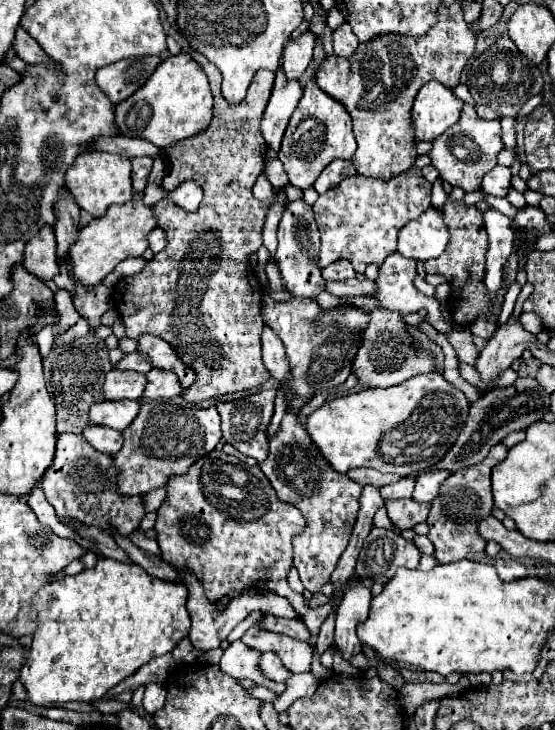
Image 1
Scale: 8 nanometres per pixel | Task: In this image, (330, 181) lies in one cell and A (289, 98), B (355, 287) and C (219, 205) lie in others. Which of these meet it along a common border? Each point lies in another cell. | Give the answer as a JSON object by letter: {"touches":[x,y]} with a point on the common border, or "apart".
{"A":"apart","B":"apart","C":"apart"}

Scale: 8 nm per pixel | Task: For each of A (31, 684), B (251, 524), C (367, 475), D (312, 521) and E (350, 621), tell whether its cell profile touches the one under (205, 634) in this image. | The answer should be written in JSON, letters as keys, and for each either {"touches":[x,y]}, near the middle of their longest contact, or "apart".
{"A":{"touches":[185,605]},"B":{"touches":[277,594]},"C":"apart","D":"apart","E":"apart"}

